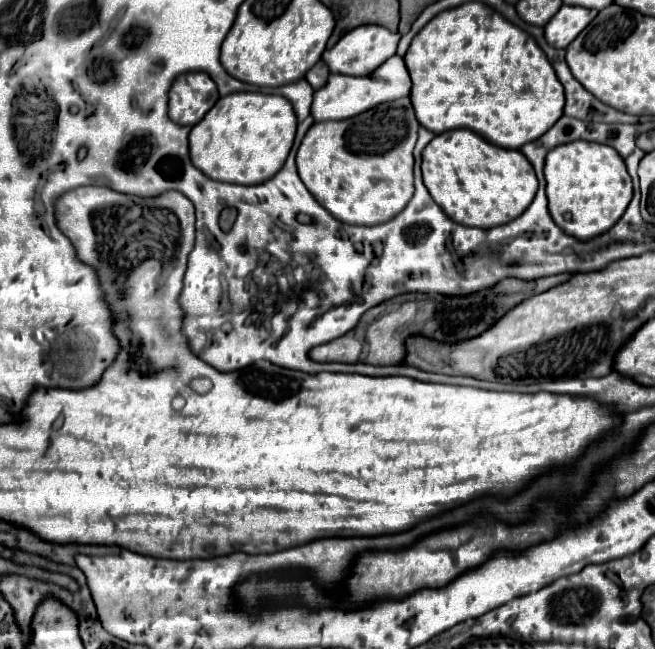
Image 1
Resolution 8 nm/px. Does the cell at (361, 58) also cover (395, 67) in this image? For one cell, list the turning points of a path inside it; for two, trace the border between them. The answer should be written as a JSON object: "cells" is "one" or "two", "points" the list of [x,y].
{"cells":"two","points":[[330,74],[350,76],[371,75],[377,67],[382,66],[383,63],[387,62],[387,59],[396,54]]}

